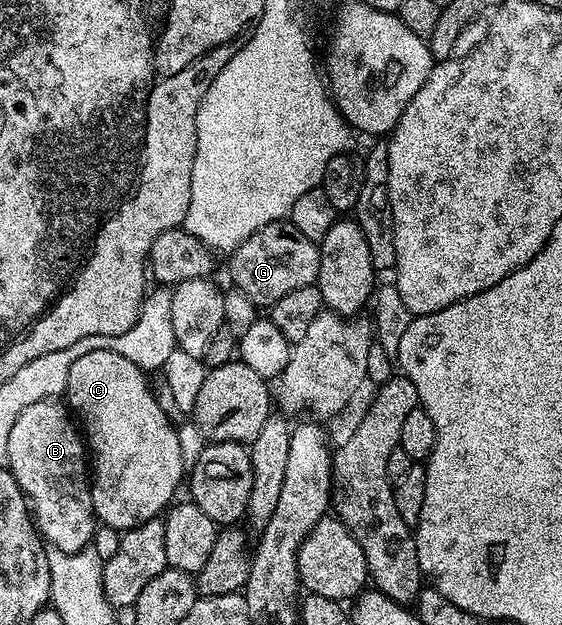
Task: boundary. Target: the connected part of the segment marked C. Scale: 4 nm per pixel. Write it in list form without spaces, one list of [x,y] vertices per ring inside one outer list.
[[[116,349],[109,351],[85,351],[77,360],[68,364],[69,372],[65,378],[65,394],[67,407],[74,416],[81,415],[80,422],[83,424],[83,438],[87,444],[88,454],[91,456],[91,486],[93,489],[93,514],[104,526],[114,527],[116,531],[127,532],[133,527],[143,525],[149,519],[156,519],[174,502],[173,494],[177,491],[177,486],[182,486],[183,476],[186,474],[187,468],[181,450],[179,449],[179,437],[177,436],[177,427],[174,420],[166,416],[156,401],[154,388],[151,386],[150,380],[147,381],[146,372],[140,371],[135,365],[131,365],[131,361],[127,361],[127,357],[123,357]]]

